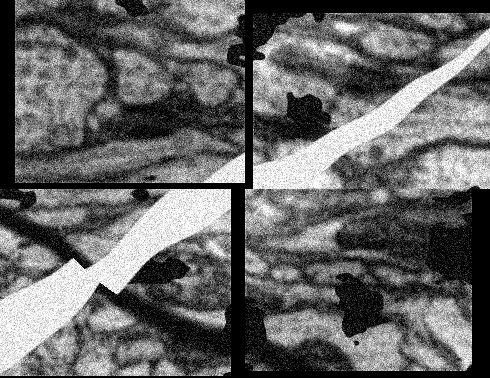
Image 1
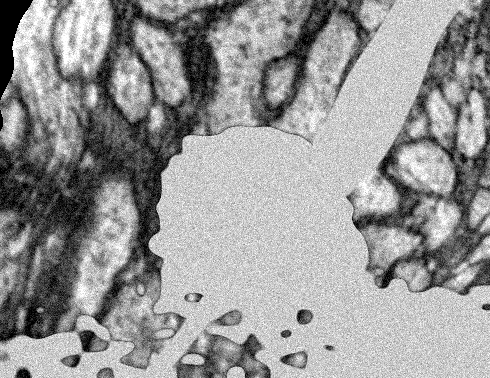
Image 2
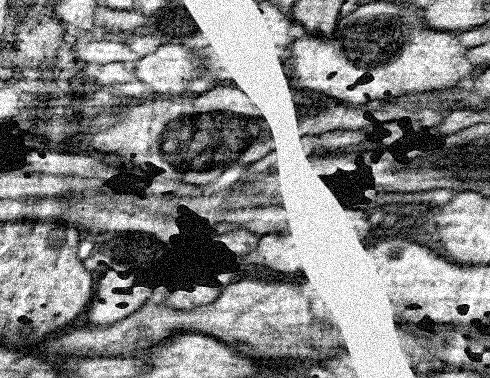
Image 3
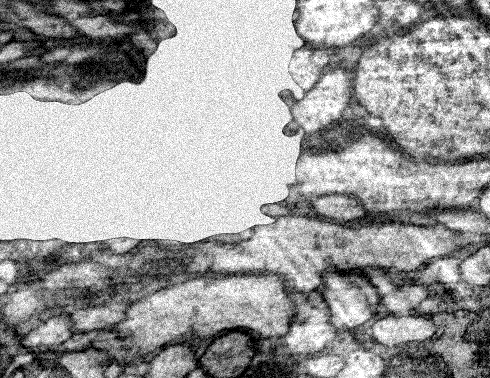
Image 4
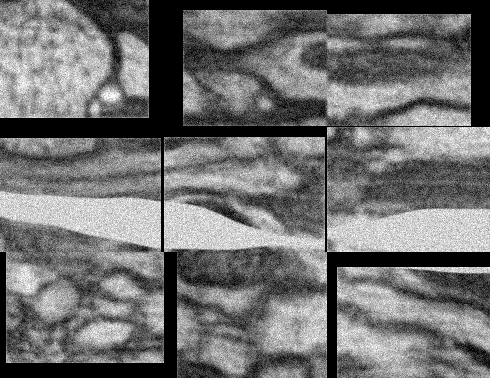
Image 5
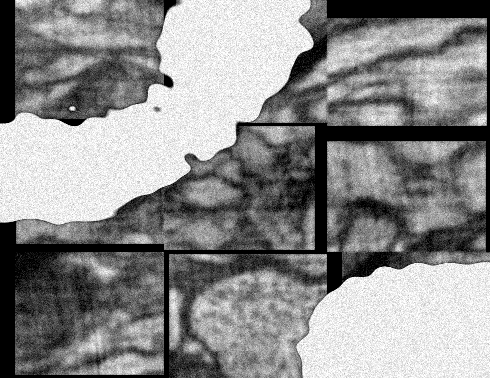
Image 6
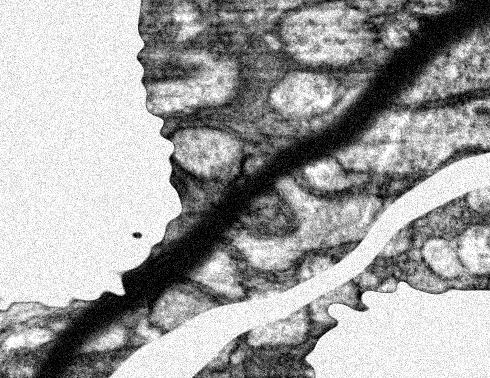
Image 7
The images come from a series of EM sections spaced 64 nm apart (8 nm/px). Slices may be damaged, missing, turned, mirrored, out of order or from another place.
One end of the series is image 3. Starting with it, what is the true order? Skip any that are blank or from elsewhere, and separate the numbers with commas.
3, 1, 5, 6, 7, 2, 4

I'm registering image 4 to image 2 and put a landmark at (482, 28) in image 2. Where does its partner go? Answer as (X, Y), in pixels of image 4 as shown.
(489, 324)

